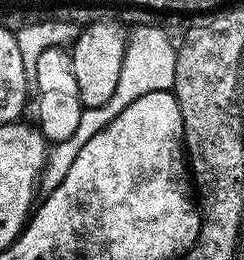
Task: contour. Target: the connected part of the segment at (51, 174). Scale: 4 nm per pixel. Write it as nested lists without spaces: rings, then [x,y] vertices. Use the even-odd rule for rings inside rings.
[[[142,25],[133,27],[127,35],[124,63],[120,68],[119,81],[116,82],[116,91],[104,102],[103,106],[85,108],[80,116],[79,125],[76,126],[75,133],[71,138],[59,140],[49,147],[46,155],[46,164],[43,173],[39,177],[39,191],[43,195],[49,195],[65,175],[72,168],[72,162],[80,154],[85,143],[94,138],[96,134],[115,120],[136,100],[144,94],[154,92],[171,91],[175,84],[175,58],[177,49],[174,42],[168,38],[162,26]]]

